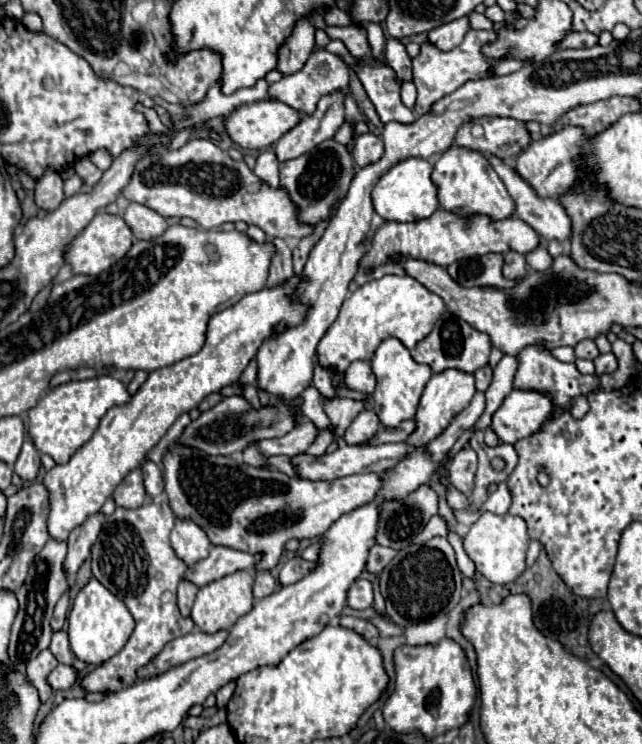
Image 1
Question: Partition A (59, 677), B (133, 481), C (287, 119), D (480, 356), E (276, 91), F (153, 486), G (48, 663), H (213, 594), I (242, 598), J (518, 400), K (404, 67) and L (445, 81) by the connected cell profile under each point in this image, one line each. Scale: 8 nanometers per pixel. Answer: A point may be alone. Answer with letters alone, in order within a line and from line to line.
A
B
C
D
E
F
G
H I
J
K
L

